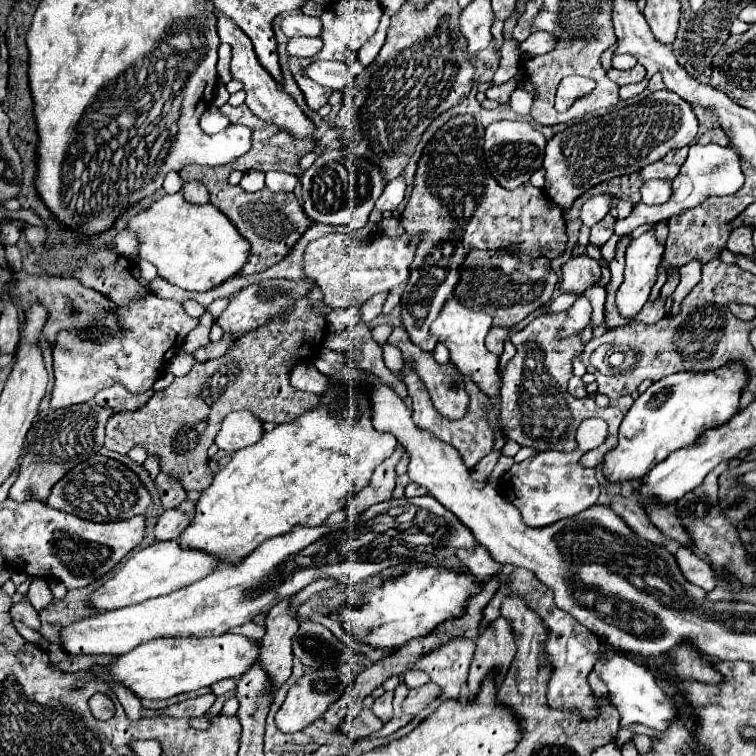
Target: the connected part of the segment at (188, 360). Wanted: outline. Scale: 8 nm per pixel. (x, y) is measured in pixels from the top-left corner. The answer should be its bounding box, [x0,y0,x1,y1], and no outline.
[166,351,196,377]

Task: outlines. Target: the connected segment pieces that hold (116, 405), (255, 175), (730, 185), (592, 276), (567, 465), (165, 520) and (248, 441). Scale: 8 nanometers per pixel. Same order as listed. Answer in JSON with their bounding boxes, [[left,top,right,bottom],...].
[[94,389,152,411],[239,170,265,192],[616,143,744,235],[560,257,600,295],[498,419,608,527],[154,509,190,541],[216,411,264,453]]

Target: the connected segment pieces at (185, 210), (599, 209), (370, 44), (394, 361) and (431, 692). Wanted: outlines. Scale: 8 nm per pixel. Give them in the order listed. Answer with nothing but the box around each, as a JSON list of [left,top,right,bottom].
[[128,191,250,291],[580,195,612,227],[358,15,390,65],[382,344,404,381],[404,683,440,715]]

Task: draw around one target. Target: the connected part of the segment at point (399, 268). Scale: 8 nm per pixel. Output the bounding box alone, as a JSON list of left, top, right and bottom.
[304,233,416,309]

